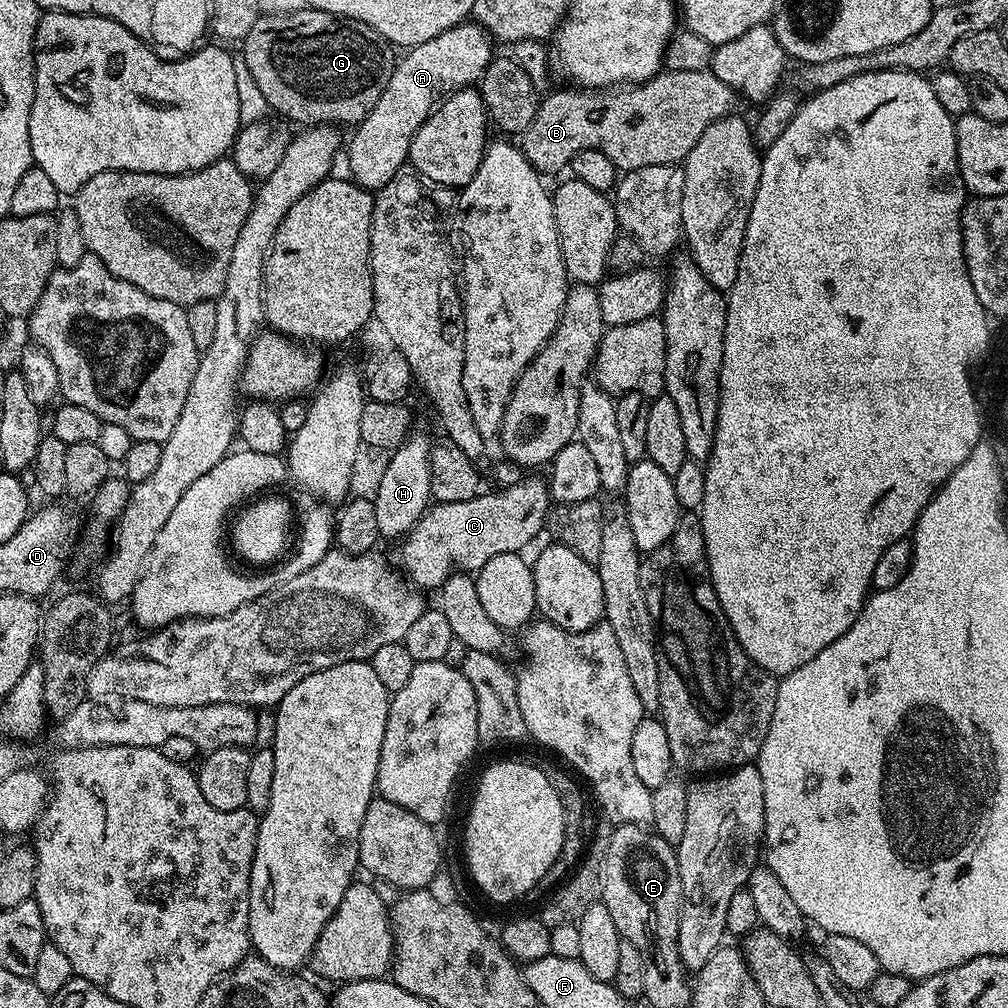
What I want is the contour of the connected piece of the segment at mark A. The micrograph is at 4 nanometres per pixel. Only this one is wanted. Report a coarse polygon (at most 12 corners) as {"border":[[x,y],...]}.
{"border":[[465,22],[407,49],[347,141],[375,194],[451,92],[475,85],[493,41]]}

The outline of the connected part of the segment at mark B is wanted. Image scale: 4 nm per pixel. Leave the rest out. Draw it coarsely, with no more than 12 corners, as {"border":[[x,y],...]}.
{"border":[[712,71],[541,99],[541,174],[582,150],[617,170],[680,164],[738,100]]}

